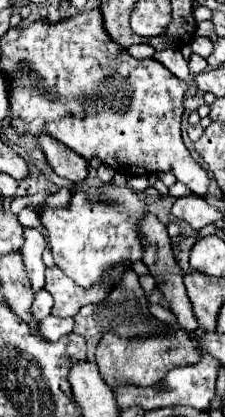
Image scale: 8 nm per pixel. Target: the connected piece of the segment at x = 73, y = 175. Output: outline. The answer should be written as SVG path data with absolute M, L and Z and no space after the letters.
M40 133L36 137L36 143L44 151L46 161L56 171L56 175L64 177L70 183L80 183L88 177L88 161L74 153L70 147L52 139L48 133Z

